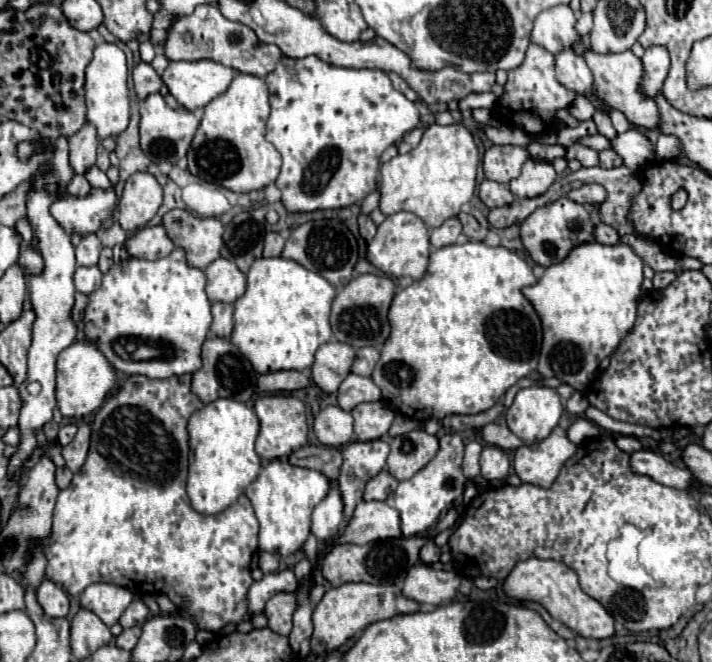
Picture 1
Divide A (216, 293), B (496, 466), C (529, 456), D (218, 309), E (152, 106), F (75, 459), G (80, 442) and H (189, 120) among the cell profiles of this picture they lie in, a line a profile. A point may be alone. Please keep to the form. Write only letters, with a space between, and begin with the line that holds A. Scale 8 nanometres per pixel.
A
B
C
D
E H
F G

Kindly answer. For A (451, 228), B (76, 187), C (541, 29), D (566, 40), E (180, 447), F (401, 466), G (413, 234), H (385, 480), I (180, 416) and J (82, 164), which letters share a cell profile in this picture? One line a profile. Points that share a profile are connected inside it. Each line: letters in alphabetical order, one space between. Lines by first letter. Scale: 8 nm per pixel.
A
B
C D
E I
F
G
H
J

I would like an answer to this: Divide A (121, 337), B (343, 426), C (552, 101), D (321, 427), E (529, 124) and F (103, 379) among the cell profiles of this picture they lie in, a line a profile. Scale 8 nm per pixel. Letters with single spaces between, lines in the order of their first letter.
A
B D
C E
F

